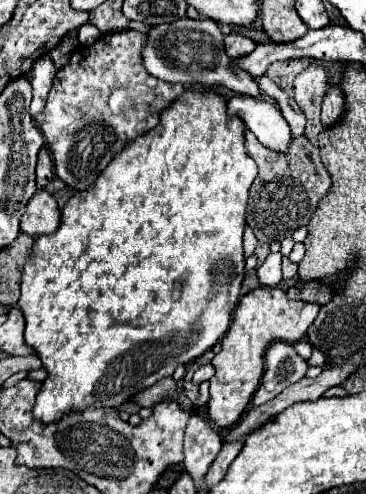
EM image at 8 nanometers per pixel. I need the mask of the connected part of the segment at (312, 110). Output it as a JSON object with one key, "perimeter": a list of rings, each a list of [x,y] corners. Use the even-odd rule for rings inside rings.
{"perimeter":[[[309,64],[295,80],[293,80],[293,94],[295,102],[299,104],[301,112],[307,118],[305,136],[311,144],[317,144],[317,136],[323,130],[319,114],[321,114],[321,102],[325,92],[331,88],[327,70],[319,64]]]}

